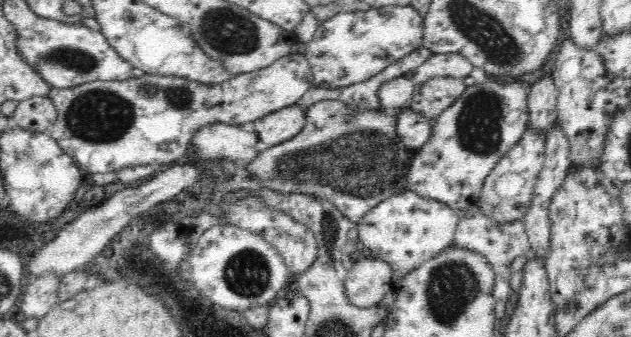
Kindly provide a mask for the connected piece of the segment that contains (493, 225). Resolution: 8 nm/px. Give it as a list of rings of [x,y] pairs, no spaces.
[[[470,209],[464,216],[460,217],[459,225],[453,239],[453,245],[460,249],[469,249],[479,253],[492,266],[495,282],[493,287],[493,298],[495,299],[495,316],[499,321],[504,317],[506,301],[510,299],[513,292],[510,288],[510,264],[516,257],[526,255],[531,249],[530,239],[528,238],[525,226],[522,221],[516,220],[510,223],[500,223],[493,218],[484,215],[481,210]]]

